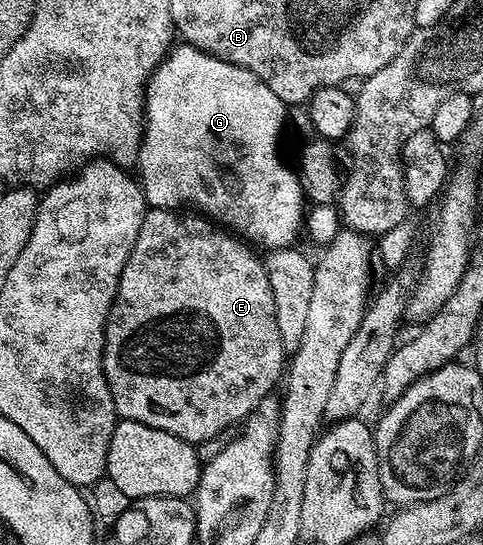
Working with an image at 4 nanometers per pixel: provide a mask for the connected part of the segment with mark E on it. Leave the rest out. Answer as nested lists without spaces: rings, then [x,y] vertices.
[[[149,208],[144,214],[142,231],[138,231],[138,239],[134,243],[134,251],[130,251],[130,259],[126,259],[126,267],[122,267],[116,298],[104,328],[104,374],[110,387],[110,399],[114,399],[117,418],[146,423],[158,431],[170,431],[170,435],[178,435],[178,439],[183,441],[199,443],[231,430],[231,425],[239,426],[252,414],[254,407],[262,403],[262,399],[273,396],[272,388],[281,384],[286,373],[286,354],[282,335],[278,335],[278,319],[274,315],[274,291],[270,291],[270,279],[263,260],[259,256],[256,258],[257,250],[227,228],[203,216],[183,217],[182,214],[175,209],[154,208]]]

